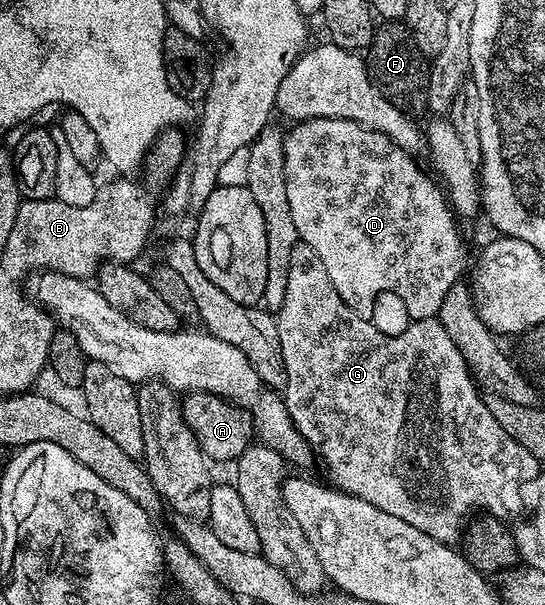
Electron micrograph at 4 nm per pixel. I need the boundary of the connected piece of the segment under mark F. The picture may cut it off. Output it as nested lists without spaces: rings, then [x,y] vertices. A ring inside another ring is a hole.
[[[384,21],[372,32],[372,43],[366,48],[368,76],[372,84],[402,113],[420,117],[428,111],[428,68],[426,56],[414,45],[412,34],[403,21]]]

